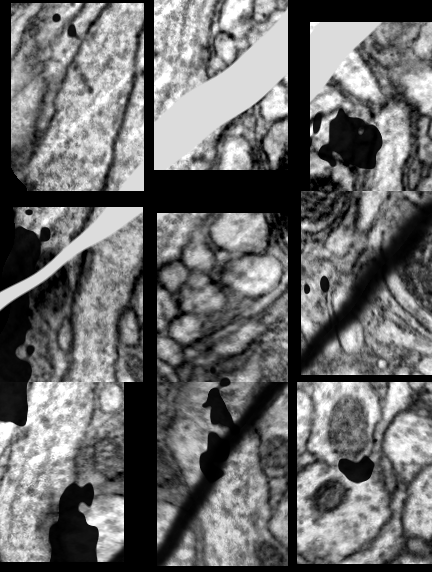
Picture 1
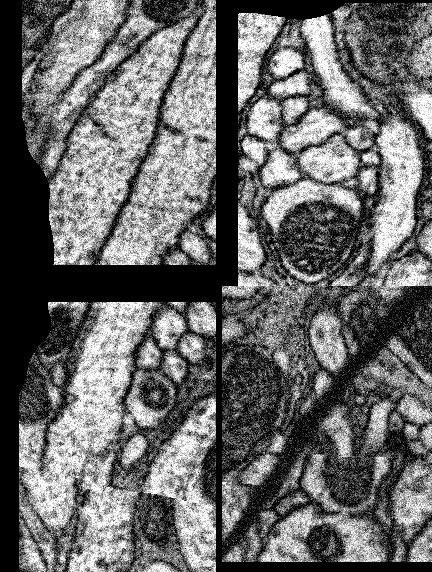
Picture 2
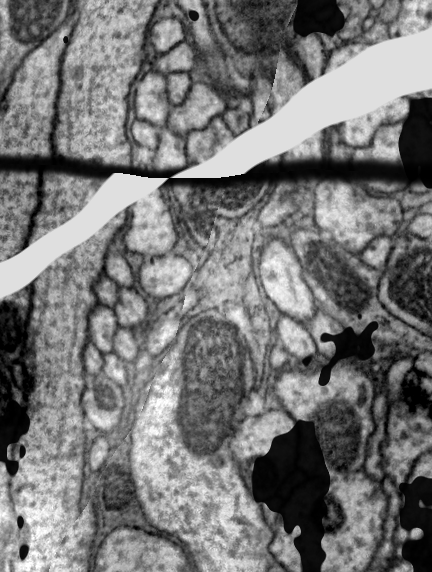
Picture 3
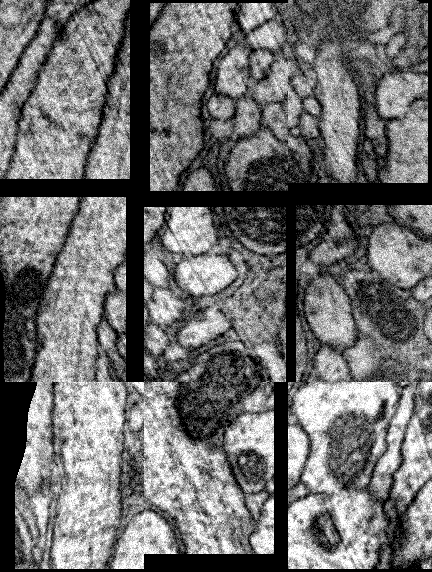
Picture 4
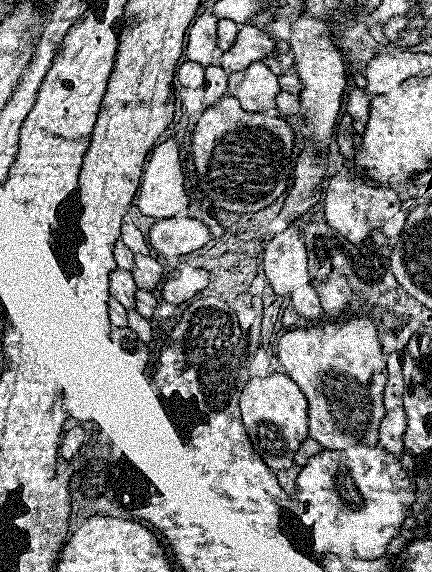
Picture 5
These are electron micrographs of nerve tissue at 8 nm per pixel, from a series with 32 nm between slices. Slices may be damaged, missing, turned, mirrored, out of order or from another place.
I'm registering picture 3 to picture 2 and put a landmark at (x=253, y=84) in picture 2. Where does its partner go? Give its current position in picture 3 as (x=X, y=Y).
(x=136, y=63)

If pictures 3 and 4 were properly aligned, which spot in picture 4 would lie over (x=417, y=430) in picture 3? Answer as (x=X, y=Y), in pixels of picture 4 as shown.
(x=429, y=456)

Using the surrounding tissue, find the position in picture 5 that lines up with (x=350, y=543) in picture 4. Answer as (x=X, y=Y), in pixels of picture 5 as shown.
(x=372, y=502)

